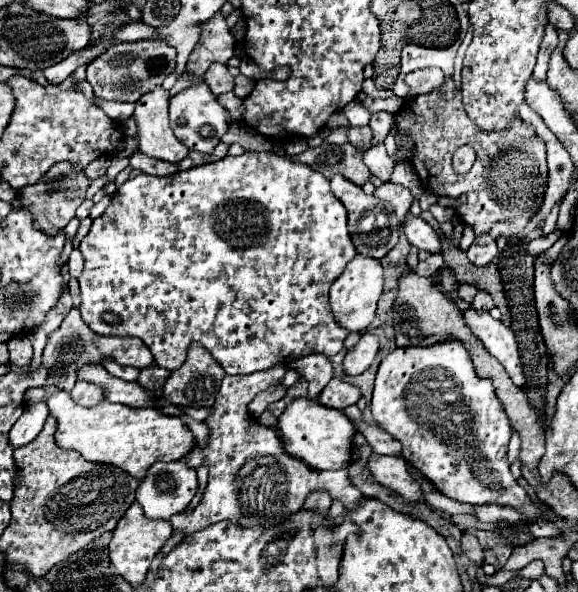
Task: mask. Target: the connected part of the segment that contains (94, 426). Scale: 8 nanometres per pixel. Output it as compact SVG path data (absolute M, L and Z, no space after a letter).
M64 390L54 392L46 404L50 414L58 420L56 444L60 448L76 450L90 462L114 464L138 480L146 478L150 464L156 460L182 460L182 456L196 444L194 434L180 418L166 416L152 406L130 408L102 400L92 408L84 408Z

